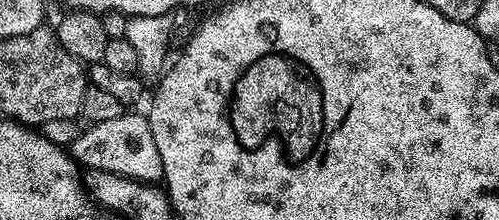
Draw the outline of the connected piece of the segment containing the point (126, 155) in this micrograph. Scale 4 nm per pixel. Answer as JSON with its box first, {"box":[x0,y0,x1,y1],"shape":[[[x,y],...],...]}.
{"box":[69,111,163,182],"shape":[[[125,111],[106,123],[88,124],[69,147],[71,156],[84,170],[113,171],[113,175],[129,179],[158,182],[163,176],[163,164],[157,142],[153,140],[151,122],[144,114],[142,117],[135,112],[139,111]]]}

